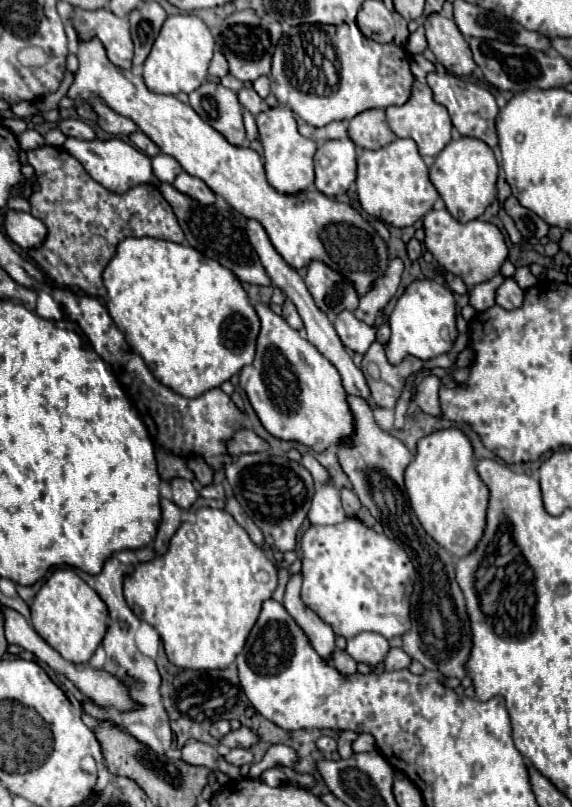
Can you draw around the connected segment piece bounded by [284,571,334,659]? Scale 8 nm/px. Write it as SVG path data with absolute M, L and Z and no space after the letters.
M292 573L290 581L286 585L286 595L284 595L284 607L286 611L294 617L294 621L302 627L302 631L308 635L312 647L326 659L330 659L332 649L334 649L334 631L332 627L322 621L310 607L304 605L300 597L300 587L302 587L302 573Z

